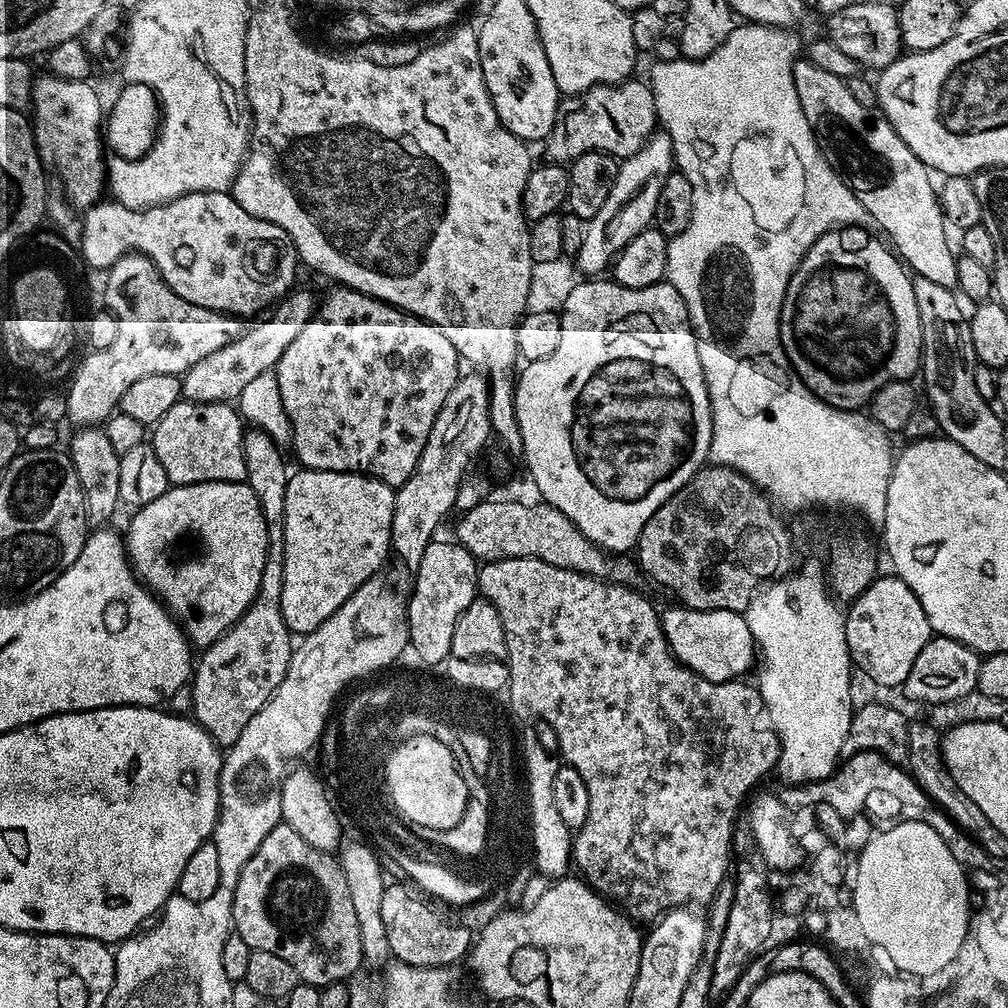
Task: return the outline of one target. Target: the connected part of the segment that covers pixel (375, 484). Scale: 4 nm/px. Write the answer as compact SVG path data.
M296 470L289 475L286 486L286 510L284 511L284 545L286 562L282 570L282 598L280 609L289 633L312 632L334 610L372 576L381 571L384 559L390 556L392 547L392 523L394 522L395 491L386 482L363 472L314 472Z

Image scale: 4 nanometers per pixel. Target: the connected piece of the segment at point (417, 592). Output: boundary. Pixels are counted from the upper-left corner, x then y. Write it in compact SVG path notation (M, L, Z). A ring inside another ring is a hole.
M433 539L422 554L422 562L414 570L416 585L408 596L408 638L411 651L416 652L419 663L434 665L448 659L450 642L458 618L478 596L478 561L455 539Z

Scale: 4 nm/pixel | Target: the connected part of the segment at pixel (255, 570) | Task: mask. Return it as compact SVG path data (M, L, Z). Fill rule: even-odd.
M207 480L197 484L177 484L169 486L162 498L154 498L154 502L146 502L141 508L131 513L132 521L128 524L128 536L126 535L126 555L137 577L146 585L149 592L156 597L159 603L168 609L177 624L184 630L189 645L203 650L208 648L218 637L225 636L234 625L240 621L242 614L254 602L258 594L258 586L262 582L262 566L266 566L266 518L262 518L262 506L250 490L247 482L235 480L234 482L222 482L221 480Z

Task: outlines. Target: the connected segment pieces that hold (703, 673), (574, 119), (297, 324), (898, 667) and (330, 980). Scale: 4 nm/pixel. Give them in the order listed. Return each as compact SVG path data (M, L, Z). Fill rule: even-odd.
M675 606L676 608L663 609L660 612L660 625L664 631L664 637L668 643L668 649L675 656L676 661L696 672L702 678L706 678L715 684L725 684L727 680L744 678L748 671L753 671L758 660L758 649L754 638L750 634L750 626L743 614L734 610L706 610L699 612L693 608Z
M629 78L623 84L599 84L571 101L572 109L561 115L548 135L547 159L567 165L587 152L605 152L607 156L633 156L648 141L657 127L654 94L643 79Z
M299 288L289 291L288 295L275 305L271 313L273 316L269 320L257 319L257 324L253 328L251 325L237 340L222 346L222 350L214 350L214 354L190 366L190 370L182 377L183 399L192 400L195 404L232 402L240 397L242 390L257 378L258 374L273 371L286 346L294 342L302 326L312 320L318 307L317 297L312 297L311 290Z
M895 574L877 575L872 585L851 601L844 612L846 646L857 669L885 686L904 684L914 666L914 658L922 654L922 646L934 633L922 610L922 602L914 598L914 590Z
M281 822L274 830L270 830L270 834L266 834L266 839L262 841L262 846L258 846L258 850L254 850L254 858L250 858L250 862L246 862L246 866L242 866L242 874L238 878L238 886L234 890L232 926L235 935L242 937L253 950L278 954L278 958L290 962L290 966L294 966L297 977L305 984L317 986L338 984L355 977L361 971L359 968L364 960L364 951L362 950L362 938L358 930L358 917L354 914L354 906L350 899L350 886L346 886L346 874L340 869L339 859L333 853L323 852L314 846L310 846L310 842L306 842L306 838L302 838L302 834L294 834L294 830L289 824Z

